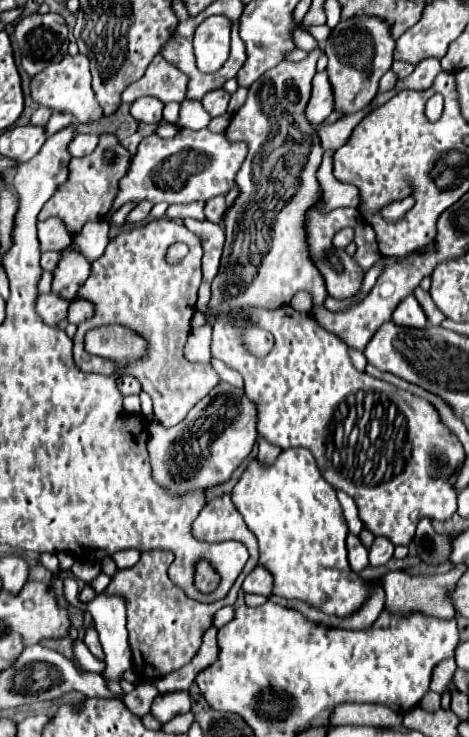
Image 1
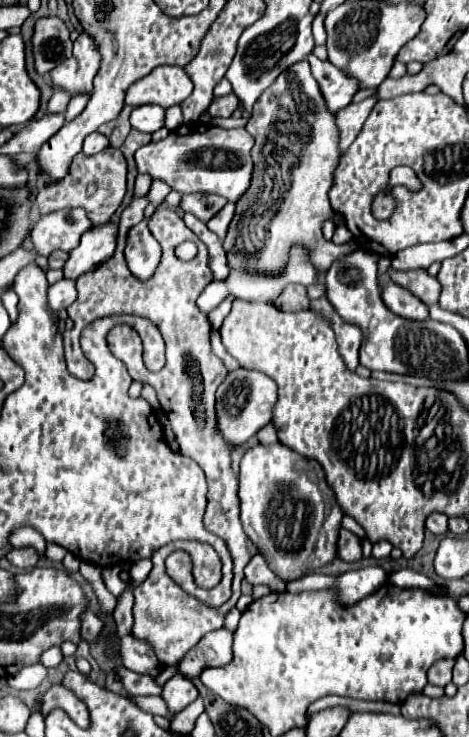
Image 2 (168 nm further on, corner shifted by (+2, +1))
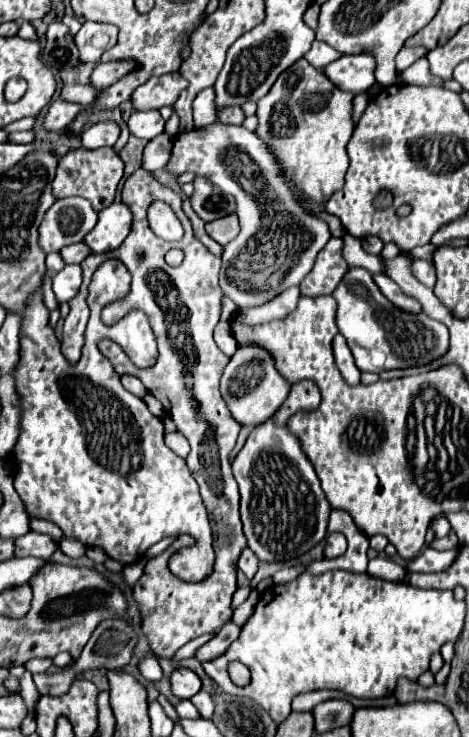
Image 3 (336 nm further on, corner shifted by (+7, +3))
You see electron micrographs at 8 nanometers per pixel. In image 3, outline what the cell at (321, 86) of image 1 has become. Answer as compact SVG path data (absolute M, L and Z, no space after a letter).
M371 53L343 55L341 59L329 63L323 71L325 75L349 93L365 93L375 83L375 57Z

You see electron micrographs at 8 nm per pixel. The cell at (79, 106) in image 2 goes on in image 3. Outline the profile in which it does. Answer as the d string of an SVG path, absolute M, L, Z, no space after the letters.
M113 61L113 63L99 63L97 69L91 75L91 81L97 89L105 89L111 83L115 83L117 79L121 79L121 75L125 77L125 73L133 71L133 63L131 61Z

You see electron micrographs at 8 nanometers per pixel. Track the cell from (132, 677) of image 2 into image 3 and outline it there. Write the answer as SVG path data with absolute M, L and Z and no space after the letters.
M181 701L175 705L175 709L181 719L199 719L199 713L191 701Z

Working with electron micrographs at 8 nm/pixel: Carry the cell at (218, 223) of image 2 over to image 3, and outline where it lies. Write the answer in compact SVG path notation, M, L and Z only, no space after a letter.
M227 215L225 219L217 219L217 223L207 223L205 229L207 229L209 237L215 239L219 245L227 245L231 239L237 237L239 221L235 215Z

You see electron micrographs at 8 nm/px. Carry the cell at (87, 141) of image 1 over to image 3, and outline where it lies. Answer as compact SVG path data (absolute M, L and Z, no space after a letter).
M101 121L83 131L83 147L99 149L105 145L115 145L119 139L119 125L115 121Z

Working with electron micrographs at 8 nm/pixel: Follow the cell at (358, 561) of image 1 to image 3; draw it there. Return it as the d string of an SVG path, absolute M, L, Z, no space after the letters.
M329 533L327 539L325 539L323 555L325 555L325 559L333 559L337 555L343 555L345 553L345 547L347 547L345 535L341 535L341 533Z

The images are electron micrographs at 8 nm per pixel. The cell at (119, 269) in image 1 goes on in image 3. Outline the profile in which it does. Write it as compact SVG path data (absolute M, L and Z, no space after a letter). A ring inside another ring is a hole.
M137 169L133 175L127 177L123 185L123 201L129 203L133 211L131 233L121 243L119 249L107 251L107 253L93 253L89 255L89 259L85 259L85 263L81 263L83 285L79 293L69 301L71 311L65 319L61 349L63 349L63 355L71 363L75 363L81 357L81 347L85 345L85 327L87 327L87 317L85 317L87 285L103 261L111 257L123 261L129 273L133 275L129 303L121 303L122 299L110 303L103 308L101 319L110 326L123 318L131 309L141 309L147 315L153 335L157 339L159 355L153 367L139 369L131 363L131 359L123 353L123 349L112 340L102 340L99 343L99 351L111 361L113 369L119 375L129 373L141 379L145 389L163 403L165 411L175 421L177 431L187 437L191 445L187 465L201 489L201 497L207 507L211 529L213 529L215 569L207 579L203 579L201 583L187 583L183 579L177 579L169 571L167 561L177 550L176 539L167 551L147 561L141 579L133 587L133 597L141 605L143 633L147 635L153 653L159 657L171 659L187 641L203 633L211 633L223 627L231 619L229 605L231 605L231 595L237 589L237 559L241 555L241 549L245 549L247 545L243 529L241 529L241 519L239 519L237 481L231 473L231 461L229 461L229 453L235 447L241 425L233 419L233 415L227 409L225 399L221 397L219 379L223 375L225 365L229 363L229 357L213 341L213 329L221 317L221 299L225 297L223 289L219 287L221 257L213 255L199 239L195 239L191 221L181 209L183 195L161 185L149 171ZM153 201L165 201L175 211L175 215L181 219L183 229L185 229L185 237L181 241L175 241L175 243L161 241L149 229L147 209ZM173 247L179 247L185 253L185 259L179 265L179 269L169 267L163 259L163 255Z

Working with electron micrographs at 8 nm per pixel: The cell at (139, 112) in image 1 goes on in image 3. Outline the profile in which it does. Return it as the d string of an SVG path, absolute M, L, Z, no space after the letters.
M135 111L129 119L129 131L139 139L151 141L153 137L161 135L163 129L165 129L165 121L159 115L159 111L143 111L143 113Z

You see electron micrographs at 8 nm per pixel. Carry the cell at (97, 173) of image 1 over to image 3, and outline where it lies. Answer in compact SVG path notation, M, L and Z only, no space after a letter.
M81 147L81 149L69 151L65 157L59 159L57 175L53 179L53 195L57 199L79 195L79 197L89 199L93 203L95 211L103 211L105 207L109 207L113 203L121 177L123 177L123 161L113 151L113 147L101 147L101 149L93 149L93 151Z

